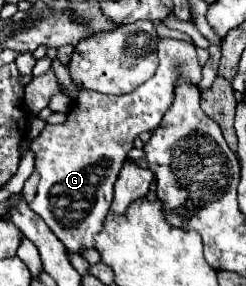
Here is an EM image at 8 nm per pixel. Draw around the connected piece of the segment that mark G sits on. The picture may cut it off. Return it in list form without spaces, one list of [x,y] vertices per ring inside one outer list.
[[[161,39],[159,67],[149,81],[133,93],[117,97],[81,91],[67,121],[61,125],[47,123],[41,135],[31,141],[41,181],[29,207],[49,225],[69,253],[81,255],[85,249],[95,247],[95,235],[107,219],[113,201],[113,185],[133,147],[133,139],[143,131],[153,131],[161,123],[165,111],[173,103],[173,89],[179,75],[185,75],[193,83],[201,81],[195,45],[177,39]]]

